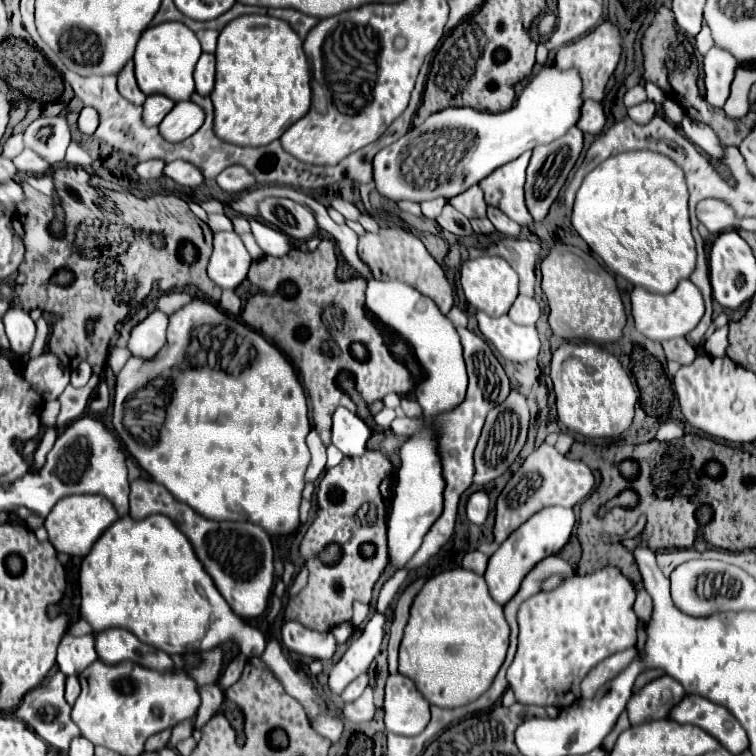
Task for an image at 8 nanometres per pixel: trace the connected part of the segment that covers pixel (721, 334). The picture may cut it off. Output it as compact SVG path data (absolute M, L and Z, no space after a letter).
M727 326L717 328L703 344L705 352L709 356L725 356L725 348L727 348Z

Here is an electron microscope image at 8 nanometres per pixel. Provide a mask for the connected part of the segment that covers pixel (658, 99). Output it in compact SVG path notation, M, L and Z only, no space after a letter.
M647 82L645 84L645 89L648 99L651 99L651 101L653 101L655 104L662 104L667 98L665 92L663 92L663 90L661 90L658 86L653 83Z

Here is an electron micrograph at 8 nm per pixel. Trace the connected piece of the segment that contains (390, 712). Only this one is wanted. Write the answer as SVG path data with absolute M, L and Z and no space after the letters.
M389 674L385 684L385 726L387 732L417 736L429 724L429 702L403 674Z

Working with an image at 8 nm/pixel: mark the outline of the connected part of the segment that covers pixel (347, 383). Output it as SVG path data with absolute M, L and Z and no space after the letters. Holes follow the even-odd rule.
M321 240L317 250L303 252L299 248L291 250L289 254L275 258L275 256L263 256L251 264L249 280L255 284L261 292L251 296L241 312L241 320L251 326L253 330L261 330L265 338L269 338L291 362L299 368L303 386L313 406L313 422L317 432L321 434L323 442L331 442L331 416L337 406L347 406L349 410L357 410L357 404L353 400L353 394L359 394L363 402L371 404L375 400L383 400L389 392L407 394L413 388L413 380L409 370L399 364L387 350L381 330L377 328L377 322L373 320L371 312L367 312L363 300L365 300L365 288L367 280L363 278L351 278L351 280L337 280L335 274L337 266L337 252L335 244L331 240ZM351 344L363 344L367 350L367 360L355 360L351 354Z

